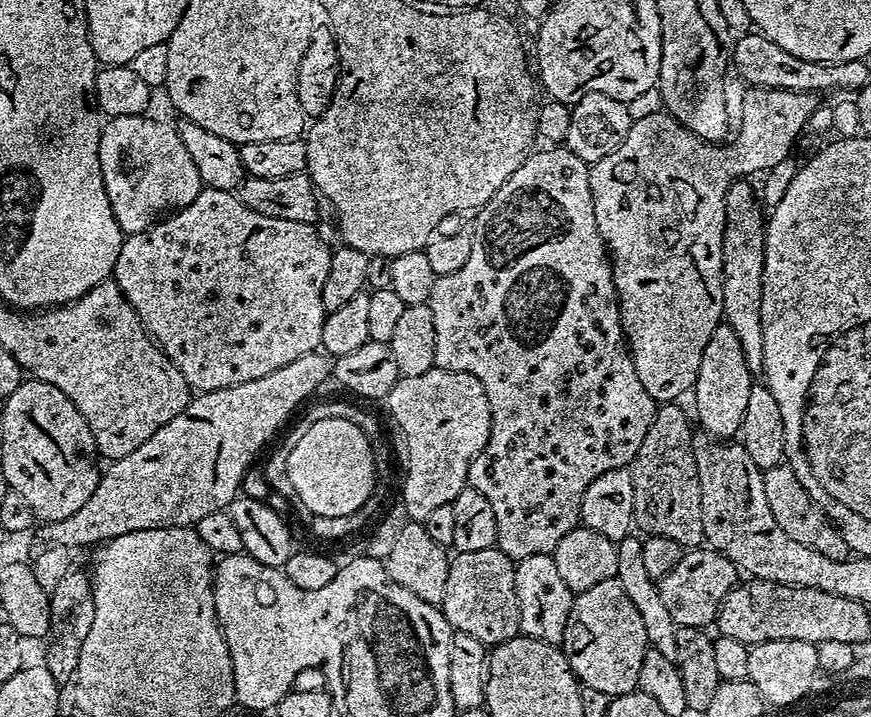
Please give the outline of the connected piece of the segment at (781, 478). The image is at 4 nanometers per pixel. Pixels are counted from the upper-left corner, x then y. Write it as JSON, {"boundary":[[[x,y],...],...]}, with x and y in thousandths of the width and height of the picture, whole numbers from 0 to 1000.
{"boundary":[[[899,644],[877,658],[879,678],[879,700],[884,700],[884,711],[889,722],[893,722],[893,734],[912,750],[912,756],[921,756],[921,762],[930,762],[939,767],[939,773],[948,773],[948,778],[959,781],[975,780],[974,757],[967,750],[963,735],[946,718],[940,703],[933,697],[931,689],[916,672],[912,656],[905,646]]]}

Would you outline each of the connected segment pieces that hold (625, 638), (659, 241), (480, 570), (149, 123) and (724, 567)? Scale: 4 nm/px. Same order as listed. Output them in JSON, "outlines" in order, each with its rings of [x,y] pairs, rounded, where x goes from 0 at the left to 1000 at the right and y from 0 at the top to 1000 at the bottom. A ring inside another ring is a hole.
{"outlines":[[[[706,808],[687,812],[687,817],[677,817],[658,835],[648,869],[645,908],[653,934],[669,958],[687,962],[699,974],[727,964],[730,960],[732,934],[737,926],[743,897],[732,851],[724,842]]],[[[860,121],[859,146],[850,162],[850,185],[842,188],[835,198],[819,198],[799,190],[785,173],[781,172],[766,155],[749,156],[745,162],[727,166],[726,180],[721,190],[696,220],[675,236],[677,248],[677,271],[682,276],[682,310],[687,310],[687,326],[691,326],[693,343],[703,364],[703,386],[707,400],[707,413],[712,417],[712,453],[716,457],[716,473],[722,491],[726,492],[728,516],[732,530],[754,562],[768,562],[780,556],[788,544],[793,545],[799,533],[801,510],[806,510],[806,494],[811,488],[811,477],[815,477],[815,466],[820,466],[822,456],[831,445],[829,427],[829,332],[831,331],[831,311],[834,310],[834,271],[845,251],[862,247],[862,240],[876,241],[878,237],[892,232],[893,226],[910,216],[909,205],[914,194],[925,184],[927,167],[938,149],[944,145],[943,135],[937,128],[921,126]]],[[[566,762],[558,767],[524,770],[515,780],[503,854],[510,858],[520,883],[544,890],[557,901],[587,893],[590,886],[591,841],[590,787],[580,770]]],[[[130,162],[115,180],[115,236],[122,276],[126,276],[126,293],[144,326],[162,324],[194,293],[214,289],[227,276],[232,261],[227,236],[201,177],[172,163]]],[[[812,763],[786,768],[773,795],[757,805],[754,819],[765,852],[777,874],[808,876],[821,866],[823,851],[847,809],[847,794],[829,770]]]]}

